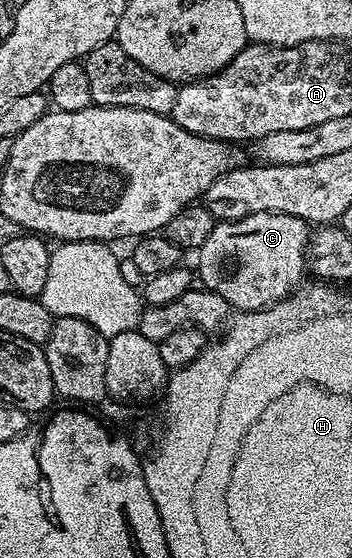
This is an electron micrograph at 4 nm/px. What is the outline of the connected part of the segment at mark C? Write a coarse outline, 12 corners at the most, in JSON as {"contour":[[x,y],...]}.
{"contour":[[220,220],[197,251],[202,288],[235,311],[300,288],[309,225]]}

